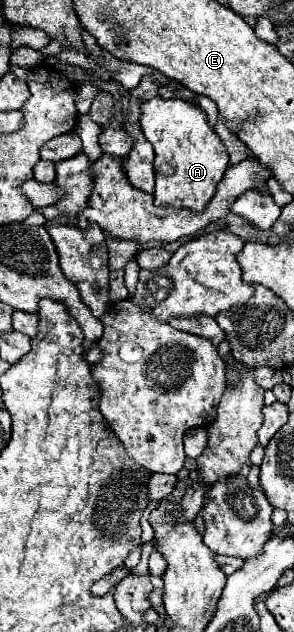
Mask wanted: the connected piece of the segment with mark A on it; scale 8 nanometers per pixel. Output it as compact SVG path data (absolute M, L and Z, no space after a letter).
M154 97L142 103L140 125L156 153L154 205L202 213L228 169L228 151L220 137L210 129L206 113L182 99Z

